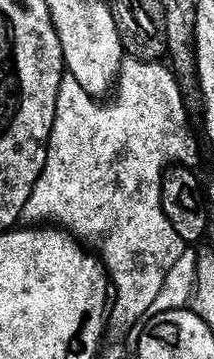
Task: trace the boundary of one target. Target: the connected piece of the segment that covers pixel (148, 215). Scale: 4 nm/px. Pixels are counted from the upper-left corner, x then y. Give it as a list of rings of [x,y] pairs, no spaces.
[[[133,56],[123,57],[122,69],[116,79],[118,95],[115,96],[114,102],[108,103],[107,106],[101,106],[98,103],[101,101],[95,95],[84,92],[84,88],[80,88],[80,84],[76,84],[74,78],[69,76],[63,77],[60,84],[60,96],[56,100],[56,120],[52,128],[50,145],[46,147],[44,172],[40,176],[40,180],[36,180],[36,188],[32,192],[32,196],[28,196],[28,204],[24,204],[24,212],[22,213],[23,219],[35,218],[38,221],[35,223],[38,224],[53,223],[50,221],[55,218],[58,221],[55,223],[59,227],[65,228],[75,238],[85,240],[87,243],[94,242],[97,238],[102,238],[100,257],[102,265],[106,267],[106,273],[110,275],[112,283],[112,309],[108,314],[108,330],[111,335],[115,334],[118,340],[125,339],[129,330],[156,304],[160,290],[164,287],[164,280],[168,277],[168,272],[175,267],[181,254],[188,249],[187,243],[182,242],[180,236],[176,236],[176,228],[172,228],[172,224],[168,224],[168,216],[164,216],[162,181],[166,171],[171,169],[174,163],[187,168],[197,167],[198,142],[194,139],[193,132],[190,131],[190,118],[186,115],[186,102],[182,99],[182,90],[178,87],[177,80],[174,79],[176,77],[175,71],[169,65],[166,65],[167,67],[161,66],[160,63],[154,61],[158,60],[143,60]]]

